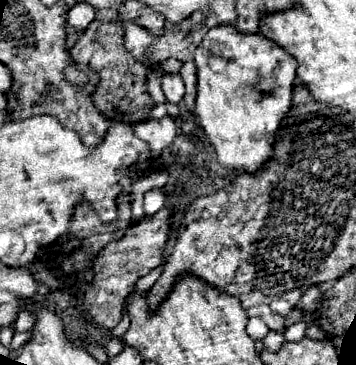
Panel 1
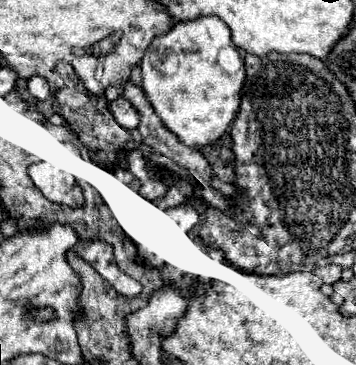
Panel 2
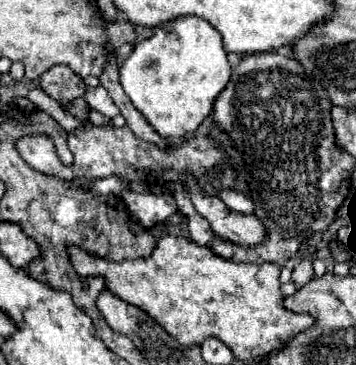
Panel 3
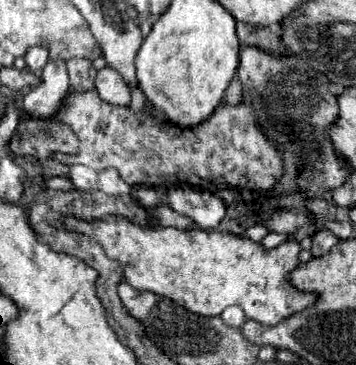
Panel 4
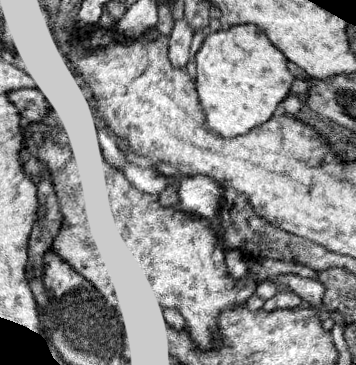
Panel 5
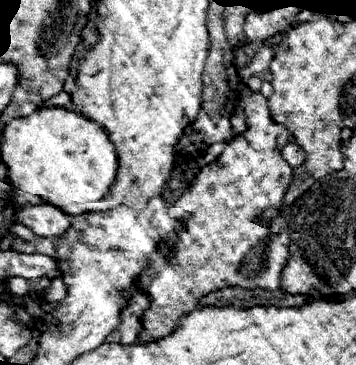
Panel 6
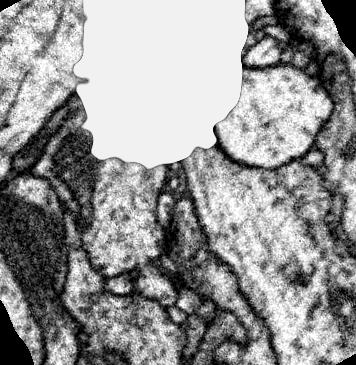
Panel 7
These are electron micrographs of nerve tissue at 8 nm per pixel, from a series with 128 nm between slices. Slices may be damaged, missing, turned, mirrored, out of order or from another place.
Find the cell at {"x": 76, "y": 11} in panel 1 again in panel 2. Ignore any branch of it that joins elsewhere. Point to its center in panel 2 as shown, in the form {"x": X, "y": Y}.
{"x": 38, "y": 87}

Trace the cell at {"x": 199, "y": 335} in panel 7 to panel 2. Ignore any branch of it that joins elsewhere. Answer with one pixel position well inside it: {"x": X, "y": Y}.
{"x": 331, "y": 274}

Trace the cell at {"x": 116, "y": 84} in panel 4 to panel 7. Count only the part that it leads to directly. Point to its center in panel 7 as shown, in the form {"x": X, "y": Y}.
{"x": 266, "y": 53}

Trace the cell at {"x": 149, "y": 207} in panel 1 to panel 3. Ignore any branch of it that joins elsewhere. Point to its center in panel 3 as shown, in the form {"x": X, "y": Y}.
{"x": 148, "y": 209}

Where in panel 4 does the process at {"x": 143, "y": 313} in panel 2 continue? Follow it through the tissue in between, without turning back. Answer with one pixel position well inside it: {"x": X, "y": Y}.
{"x": 201, "y": 343}

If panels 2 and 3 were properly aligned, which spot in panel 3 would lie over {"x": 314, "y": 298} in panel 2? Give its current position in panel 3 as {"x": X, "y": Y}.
{"x": 272, "y": 295}

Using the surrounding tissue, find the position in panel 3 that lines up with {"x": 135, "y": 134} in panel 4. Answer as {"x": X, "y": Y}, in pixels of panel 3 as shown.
{"x": 124, "y": 143}

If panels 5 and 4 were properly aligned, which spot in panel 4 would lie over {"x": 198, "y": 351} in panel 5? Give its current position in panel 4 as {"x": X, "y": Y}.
{"x": 271, "y": 316}

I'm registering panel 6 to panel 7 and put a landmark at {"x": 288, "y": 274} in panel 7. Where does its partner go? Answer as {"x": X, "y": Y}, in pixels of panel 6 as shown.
{"x": 150, "y": 38}

